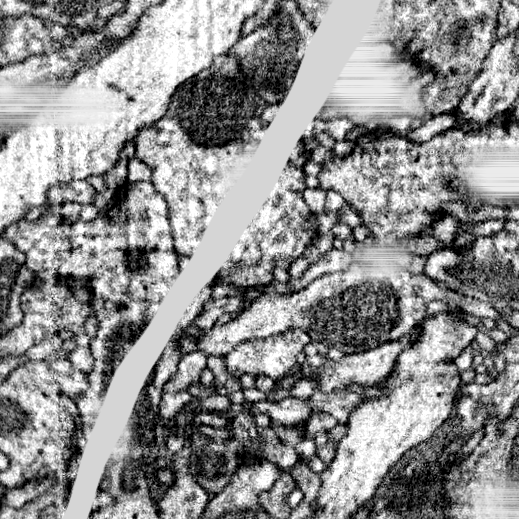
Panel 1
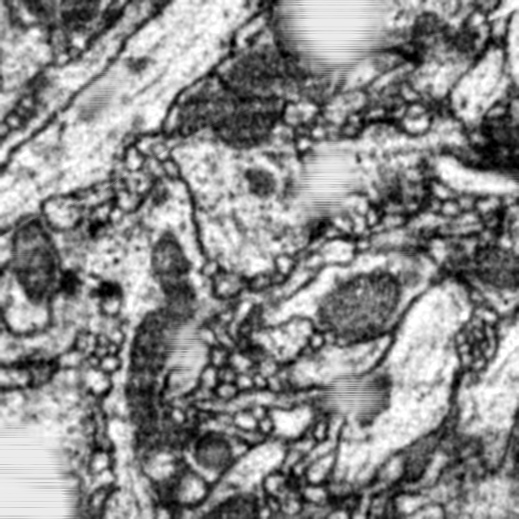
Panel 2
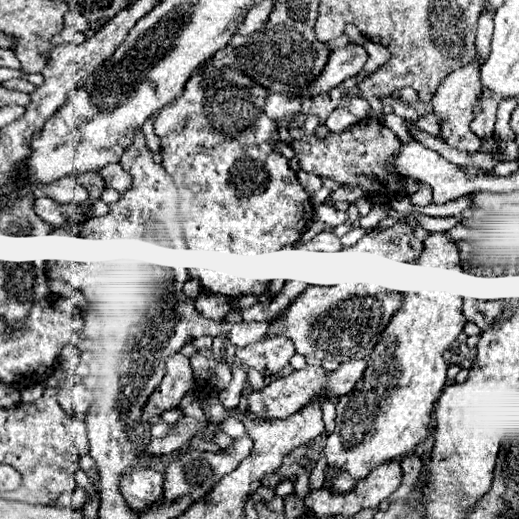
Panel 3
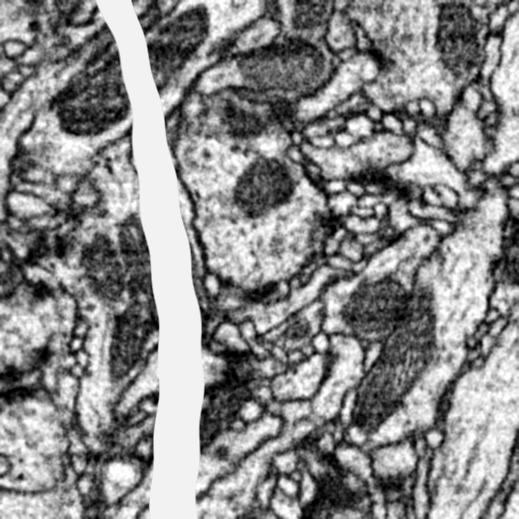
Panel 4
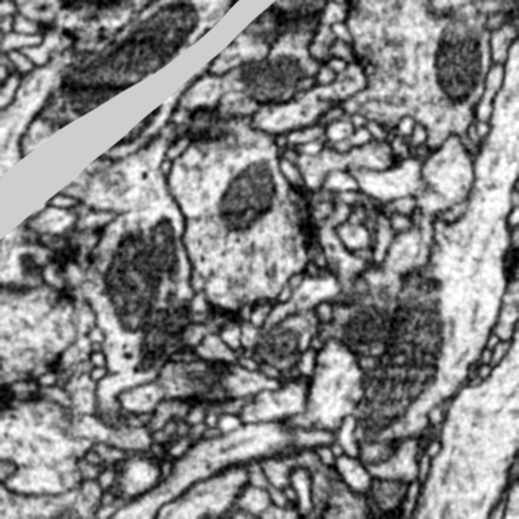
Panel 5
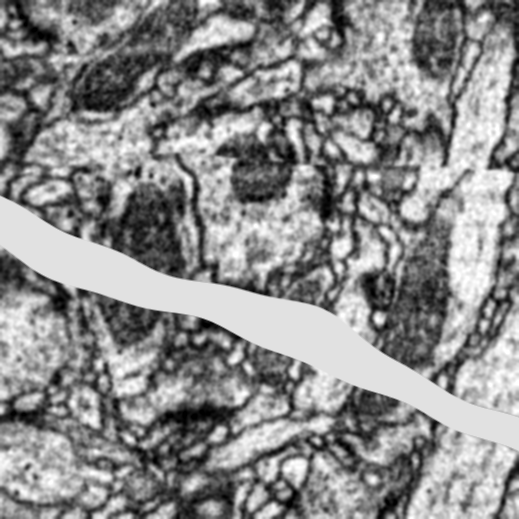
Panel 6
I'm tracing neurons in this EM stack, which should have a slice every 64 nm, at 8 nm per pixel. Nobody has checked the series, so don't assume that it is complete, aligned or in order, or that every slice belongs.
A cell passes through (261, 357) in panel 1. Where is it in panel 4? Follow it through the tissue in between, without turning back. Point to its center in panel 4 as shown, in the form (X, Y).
(296, 334)

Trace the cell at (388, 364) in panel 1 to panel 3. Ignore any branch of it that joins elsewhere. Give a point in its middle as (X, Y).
(289, 394)

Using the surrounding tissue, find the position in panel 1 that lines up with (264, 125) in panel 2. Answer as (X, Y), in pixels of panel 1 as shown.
(236, 124)

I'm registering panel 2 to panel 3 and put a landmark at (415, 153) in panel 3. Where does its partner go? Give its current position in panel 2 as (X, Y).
(428, 157)

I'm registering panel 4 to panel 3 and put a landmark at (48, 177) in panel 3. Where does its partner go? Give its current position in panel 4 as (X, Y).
(22, 193)

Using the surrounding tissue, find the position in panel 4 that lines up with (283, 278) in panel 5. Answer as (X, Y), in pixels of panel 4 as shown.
(300, 266)

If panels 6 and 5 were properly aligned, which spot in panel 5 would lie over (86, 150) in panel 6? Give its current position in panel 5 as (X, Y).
(106, 181)

